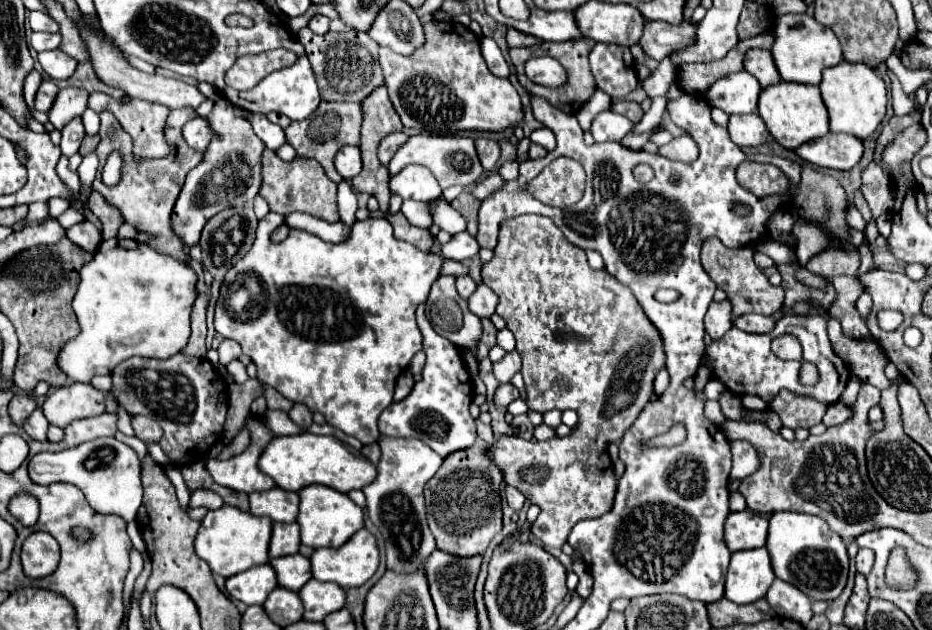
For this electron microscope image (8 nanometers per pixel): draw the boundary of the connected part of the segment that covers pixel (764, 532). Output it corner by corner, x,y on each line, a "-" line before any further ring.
748,508
742,512
732,512
726,520
724,538
732,552
762,548
766,546
766,536
768,536
768,518

